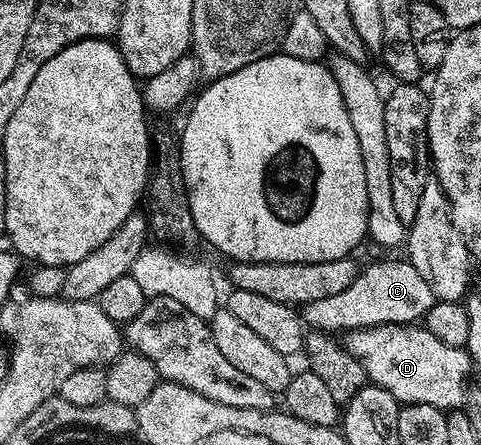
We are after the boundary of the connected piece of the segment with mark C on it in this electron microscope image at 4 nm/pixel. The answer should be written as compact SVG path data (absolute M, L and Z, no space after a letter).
M401 259L378 260L367 268L365 265L352 286L340 290L340 294L301 305L303 325L331 334L345 334L355 328L375 328L385 324L410 326L421 321L436 301L428 282L420 278L416 266L412 266L409 259Z

